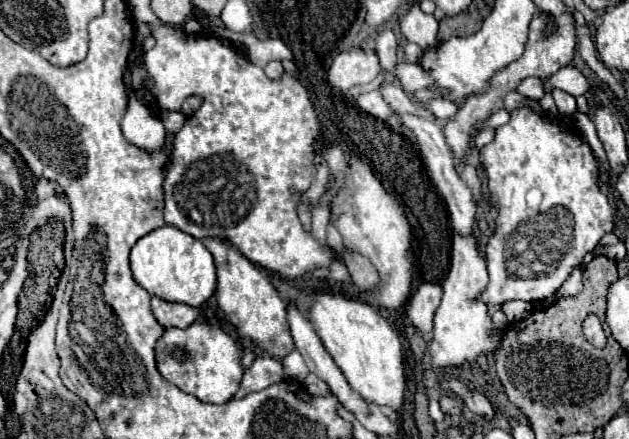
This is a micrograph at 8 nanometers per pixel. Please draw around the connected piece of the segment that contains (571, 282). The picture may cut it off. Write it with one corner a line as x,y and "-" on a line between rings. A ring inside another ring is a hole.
579,265
577,269
571,273
571,277
563,283
563,287
557,291
557,295
559,295
559,297
571,297
571,295
577,295
583,288
582,275
583,270

